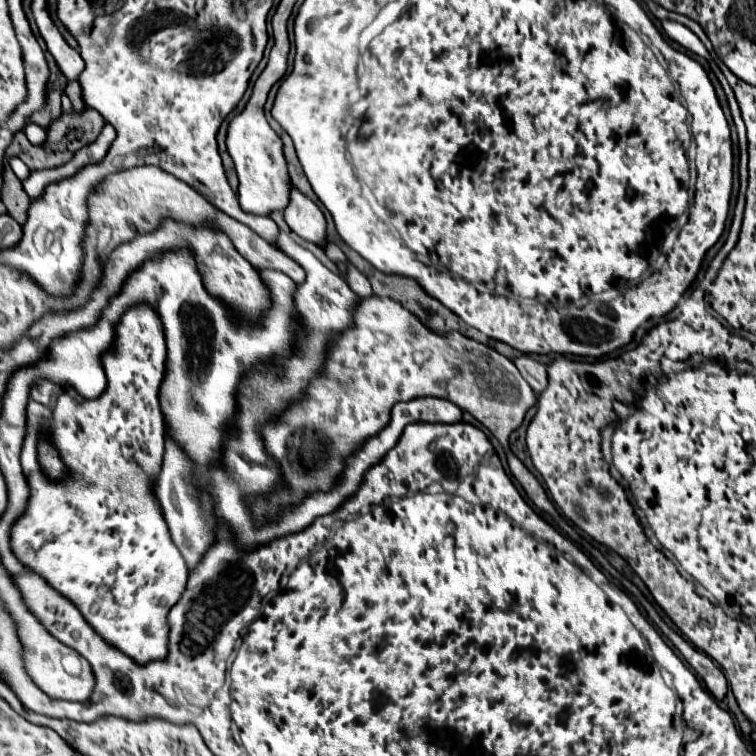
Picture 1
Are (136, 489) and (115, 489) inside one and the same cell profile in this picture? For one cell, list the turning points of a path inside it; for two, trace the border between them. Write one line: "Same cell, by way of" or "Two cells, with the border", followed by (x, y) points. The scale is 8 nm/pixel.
Same cell, by way of (113, 482)

